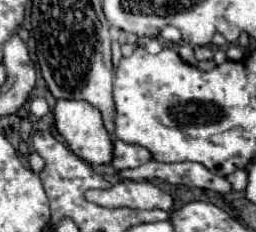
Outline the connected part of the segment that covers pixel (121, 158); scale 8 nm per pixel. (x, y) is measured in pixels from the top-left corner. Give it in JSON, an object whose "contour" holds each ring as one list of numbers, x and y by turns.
{"contour":[[115,139,113,143,113,161,111,165,115,169,127,169,127,167,139,167,151,159,151,153,143,149,141,145,129,145,121,139]]}

